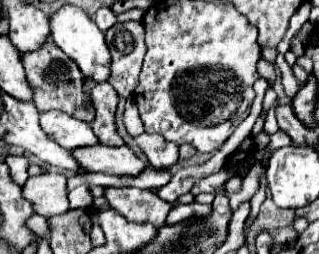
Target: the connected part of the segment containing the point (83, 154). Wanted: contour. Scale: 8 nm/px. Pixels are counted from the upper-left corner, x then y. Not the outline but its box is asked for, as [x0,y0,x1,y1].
[72,144,146,176]

